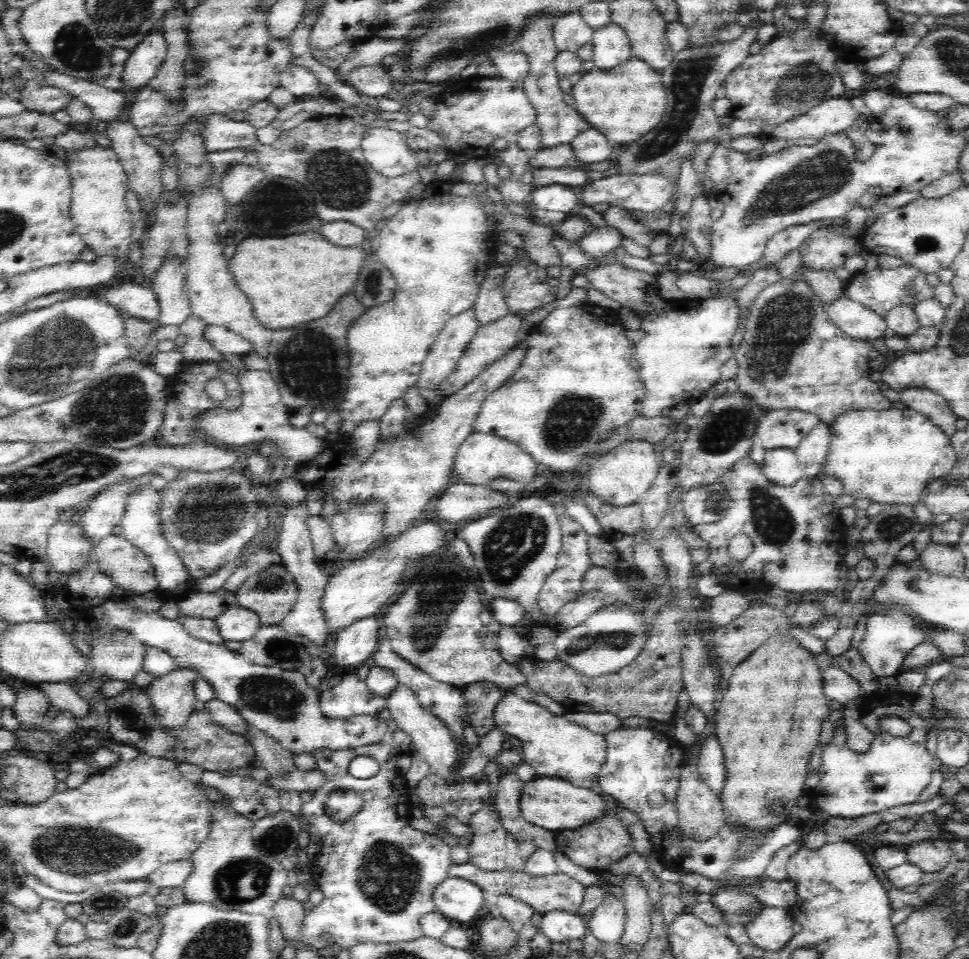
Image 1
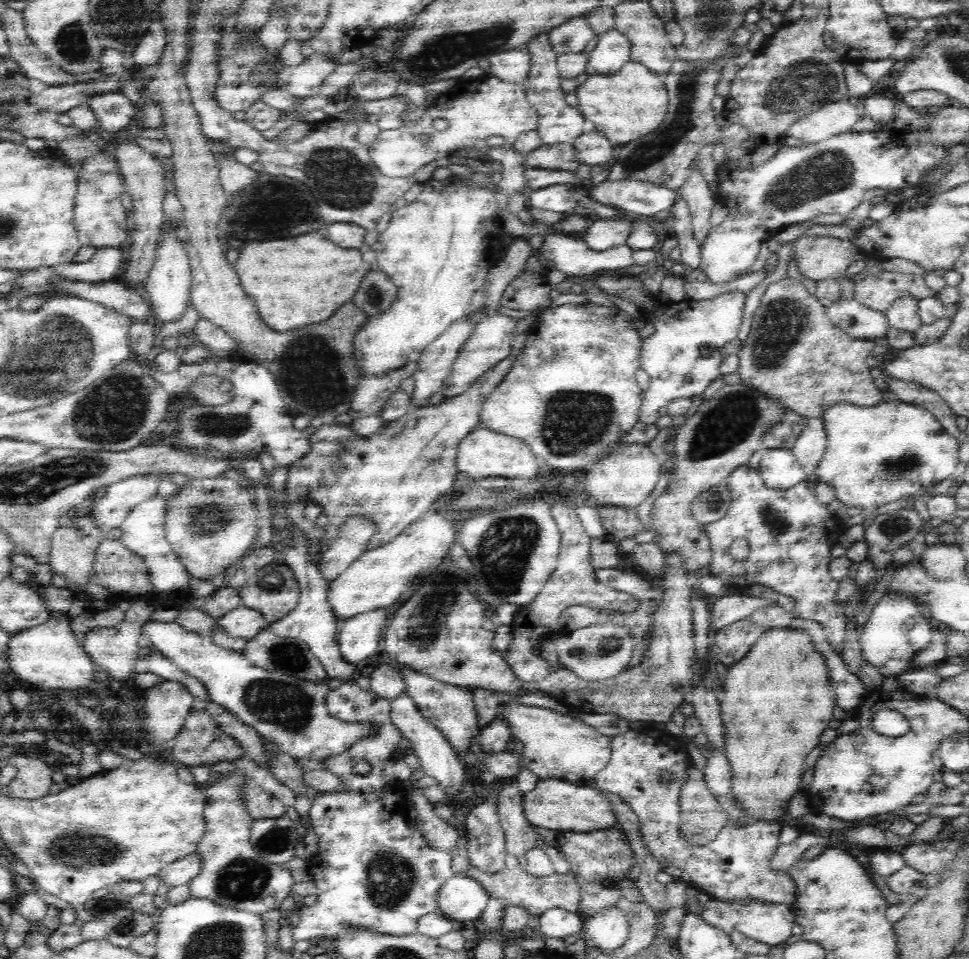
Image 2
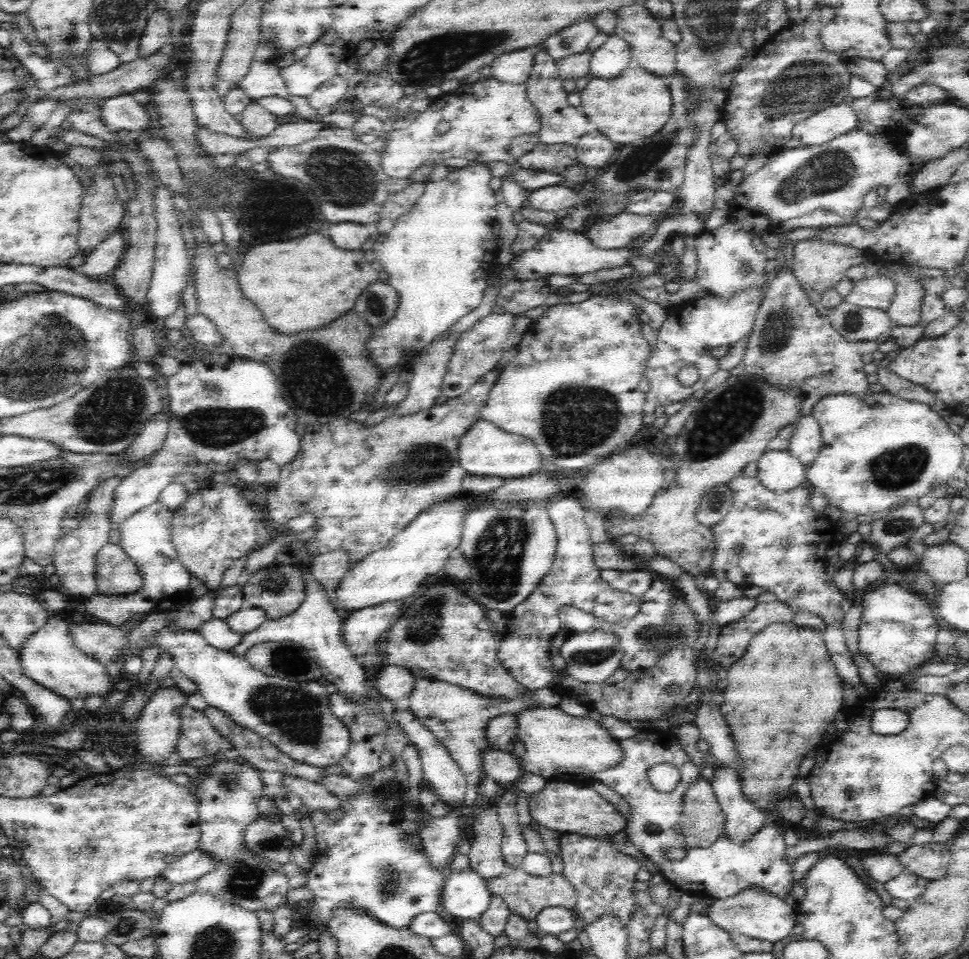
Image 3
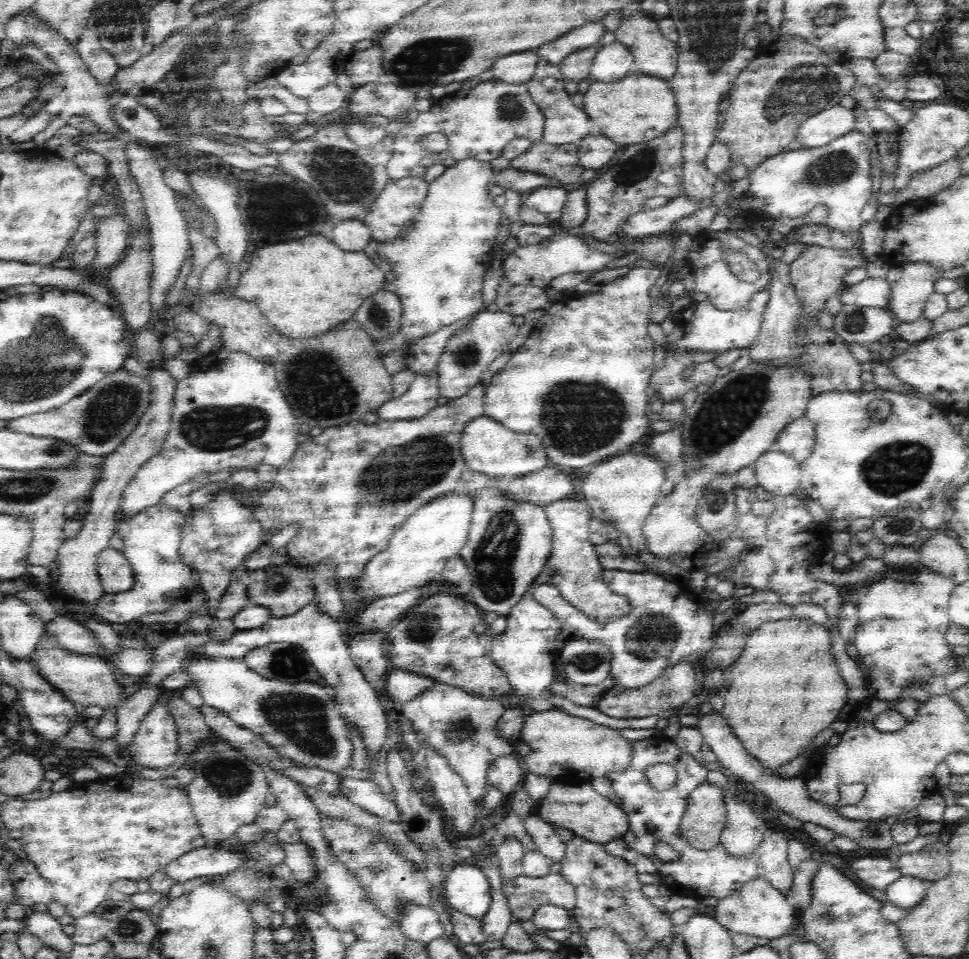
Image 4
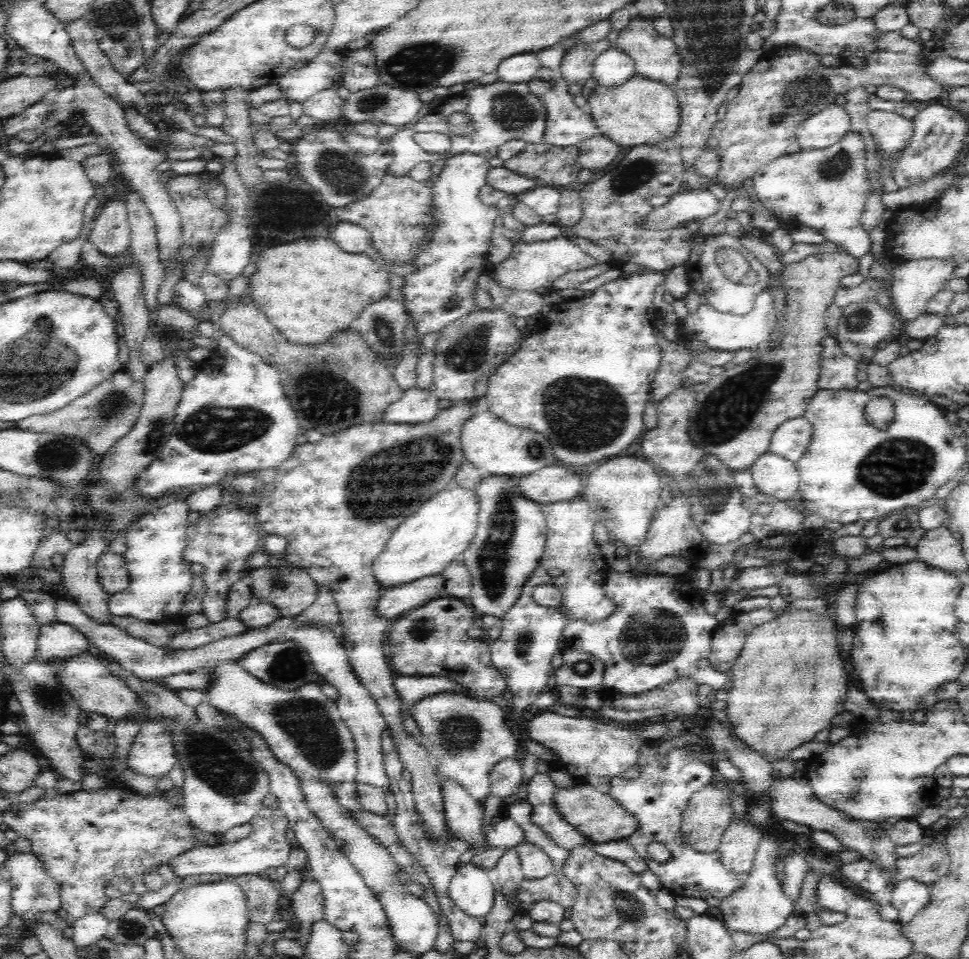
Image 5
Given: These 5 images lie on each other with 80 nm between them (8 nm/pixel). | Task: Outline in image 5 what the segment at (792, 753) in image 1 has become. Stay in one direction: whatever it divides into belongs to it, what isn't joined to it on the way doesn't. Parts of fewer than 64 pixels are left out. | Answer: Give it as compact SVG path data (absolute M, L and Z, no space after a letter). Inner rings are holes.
M794 609L784 611L780 615L774 617L774 620L770 620L768 624L757 626L754 632L748 634L748 638L746 638L740 656L738 656L733 668L730 670L730 672L732 672L732 688L730 688L730 692L728 692L728 708L725 710L726 714L732 726L734 726L736 734L738 734L738 738L744 740L752 750L760 752L762 756L765 756L769 760L782 758L786 756L790 750L794 750L796 746L814 740L814 736L816 736L820 730L824 730L824 728L830 726L830 722L832 722L832 718L834 718L836 714L844 712L844 702L846 702L846 692L848 692L849 683L846 684L846 682L848 682L848 680L846 680L848 676L846 676L844 660L840 658L840 654L844 654L844 652L842 652L842 650L838 652L840 640L836 640L837 626L834 622L834 615L831 611L822 612L822 614L818 614L813 610Z

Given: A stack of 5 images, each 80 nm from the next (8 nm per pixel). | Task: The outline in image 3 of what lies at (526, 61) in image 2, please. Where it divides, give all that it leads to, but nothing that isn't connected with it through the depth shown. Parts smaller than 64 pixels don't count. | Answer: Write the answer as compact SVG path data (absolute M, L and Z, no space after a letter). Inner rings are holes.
M526 48L498 56L490 66L492 77L507 84L525 84L532 74L537 52L534 48Z

